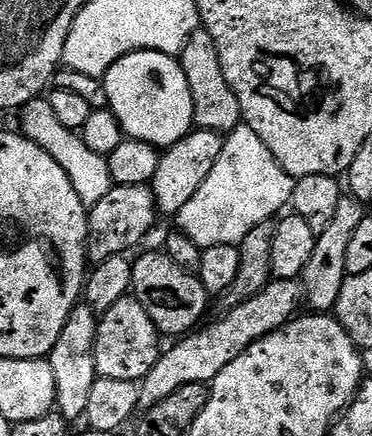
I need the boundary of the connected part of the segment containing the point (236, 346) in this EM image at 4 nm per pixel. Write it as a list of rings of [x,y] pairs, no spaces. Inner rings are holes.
[[[272,279],[262,291],[253,295],[253,299],[228,308],[220,321],[204,324],[198,331],[176,340],[172,344],[175,346],[160,356],[153,371],[143,377],[139,385],[139,409],[146,411],[161,403],[161,399],[169,399],[177,387],[214,381],[229,363],[233,363],[233,359],[237,359],[237,355],[292,320],[300,312],[299,304],[302,306],[304,301],[303,287],[298,280]]]

